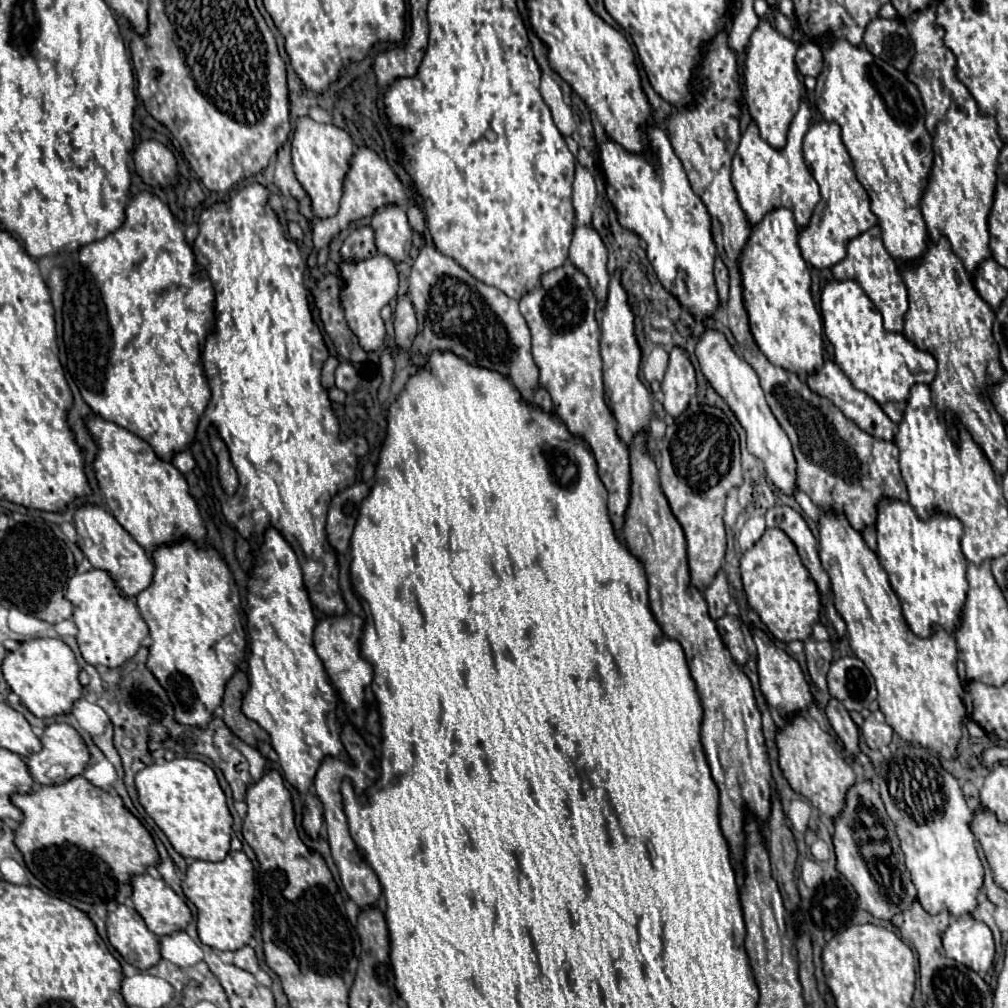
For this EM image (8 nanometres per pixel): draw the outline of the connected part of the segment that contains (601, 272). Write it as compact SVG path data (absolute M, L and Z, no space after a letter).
M593 226L575 228L569 260L579 272L589 278L589 288L595 294L597 310L603 310L611 278L607 274L607 248L601 242L599 234L593 230Z

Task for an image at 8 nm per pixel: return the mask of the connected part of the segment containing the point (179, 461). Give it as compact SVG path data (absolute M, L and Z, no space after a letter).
M187 450L187 452L181 452L181 454L177 454L177 456L173 458L173 466L175 466L181 474L189 474L189 472L193 472L193 468L197 466L197 462L195 462L193 454Z

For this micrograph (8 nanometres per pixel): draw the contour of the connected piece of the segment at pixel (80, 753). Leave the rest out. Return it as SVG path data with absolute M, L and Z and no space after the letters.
M51 724L43 730L41 736L41 744L43 748L35 754L29 754L25 758L25 764L33 776L35 782L39 784L59 784L59 782L67 782L69 778L81 774L87 766L89 760L89 750L83 744L81 736L75 732L75 728L71 728L69 724Z

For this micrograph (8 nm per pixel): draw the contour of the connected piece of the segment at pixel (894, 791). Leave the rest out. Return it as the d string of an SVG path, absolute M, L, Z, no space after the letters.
M905 744L899 746L889 760L883 760L877 786L901 840L905 864L921 906L929 914L937 914L945 908L955 916L973 912L983 884L983 864L969 830L971 810L959 780L945 772L933 750L921 748L919 744Z

